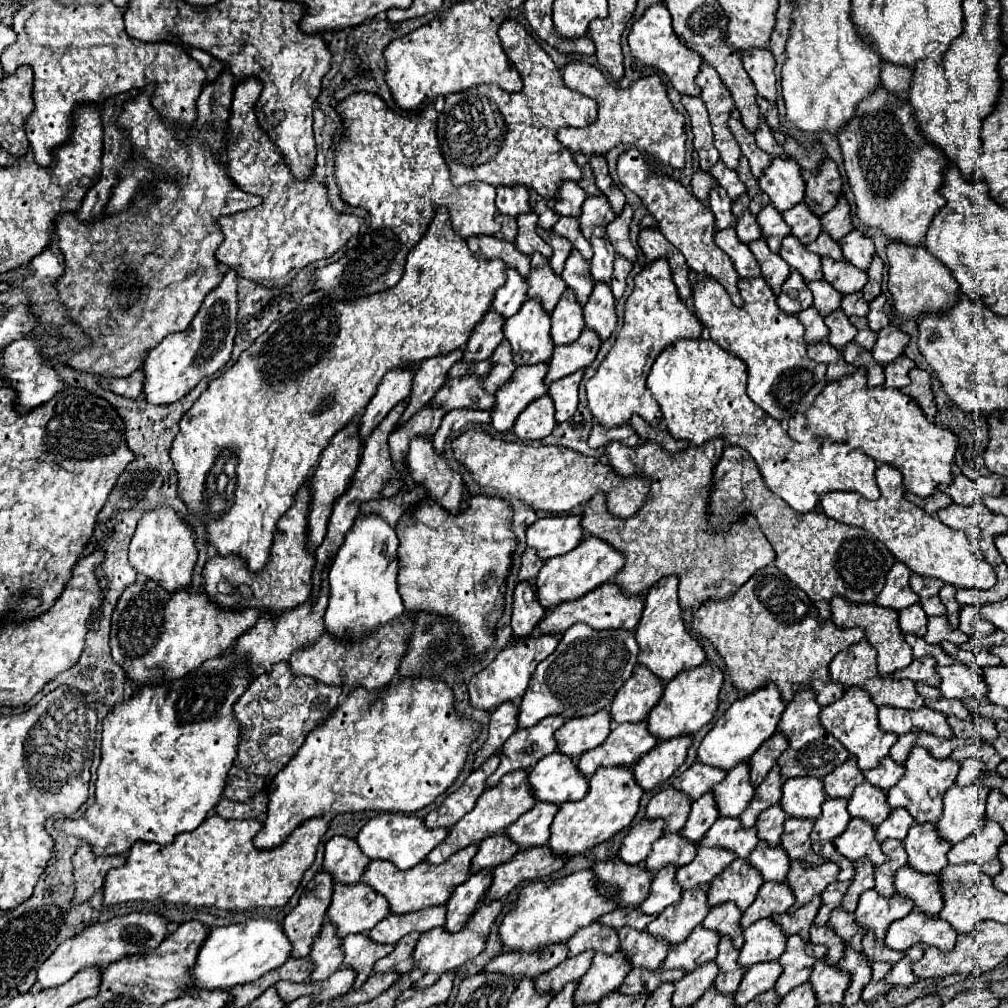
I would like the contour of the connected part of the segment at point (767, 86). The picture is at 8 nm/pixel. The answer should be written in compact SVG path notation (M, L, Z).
M754 50L742 52L742 62L752 78L758 96L766 98L768 102L776 102L776 76L774 76L774 56L770 50Z

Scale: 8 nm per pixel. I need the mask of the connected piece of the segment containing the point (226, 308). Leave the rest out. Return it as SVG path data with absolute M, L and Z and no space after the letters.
M230 268L220 286L206 296L190 326L184 332L166 336L148 354L144 360L144 394L150 404L172 404L180 400L204 376L212 376L230 360L234 336L238 332L238 280L240 276L234 272L234 268Z

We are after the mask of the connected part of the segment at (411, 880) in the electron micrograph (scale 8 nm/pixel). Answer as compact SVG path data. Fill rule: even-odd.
M470 844L466 846L464 850L458 850L454 856L450 856L448 860L444 860L442 864L438 866L432 866L428 862L422 862L422 864L416 864L414 868L406 870L406 872L398 872L394 868L394 864L386 864L384 860L376 860L376 862L370 862L366 872L364 872L364 884L372 886L376 892L380 892L388 904L390 904L390 914L408 914L408 912L416 912L416 910L422 910L422 908L430 908L430 906L440 906L440 904L446 904L446 900L450 898L450 892L466 882L470 878L470 862L474 858L478 850L478 844Z

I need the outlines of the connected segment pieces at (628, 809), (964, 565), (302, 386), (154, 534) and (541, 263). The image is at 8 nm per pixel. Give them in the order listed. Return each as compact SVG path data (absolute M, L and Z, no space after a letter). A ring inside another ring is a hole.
M600 768L592 778L590 778L590 788L586 796L578 802L566 802L560 806L552 826L550 826L550 850L554 856L566 856L574 858L584 854L586 850L594 848L596 844L602 844L610 840L616 832L626 828L636 812L638 812L638 802L642 796L642 788L638 788L634 774L626 768Z
M888 464L878 466L876 480L880 488L880 498L876 502L864 500L856 492L826 492L820 496L822 510L828 518L858 526L878 538L898 562L910 568L910 572L928 576L928 578L940 578L944 584L956 586L956 588L992 588L996 584L996 574L992 566L986 562L982 552L966 540L966 534L960 530L952 530L946 524L942 524L938 518L926 514L922 508L910 504L904 500L904 482L902 474Z
M440 208L436 212L434 220L430 222L430 228L422 236L422 240L408 252L406 266L404 266L404 276L394 288L388 288L386 292L380 292L378 296L364 296L362 300L352 300L352 302L320 300L316 304L308 304L308 306L302 306L298 310L292 310L284 318L270 324L270 328L262 336L258 336L248 350L244 350L240 354L236 364L232 364L220 378L214 378L208 384L208 388L194 402L194 406L180 418L180 432L174 438L172 448L170 448L170 458L174 462L176 472L178 472L178 496L186 504L186 508L202 520L202 524L206 528L206 534L208 534L208 544L216 550L216 554L244 558L250 572L262 572L264 566L270 560L270 548L272 548L272 542L274 542L276 522L294 506L296 492L312 476L314 468L318 466L320 454L330 444L332 436L338 434L348 422L356 420L364 412L364 408L368 406L370 398L376 394L376 388L382 382L386 372L408 368L408 366L418 368L422 364L422 360L426 360L426 358L446 356L452 350L462 348L462 344L466 344L466 336L470 336L470 328L474 328L474 324L478 320L482 320L482 316L490 310L492 296L494 296L496 288L500 288L504 282L506 282L506 264L502 260L480 262L468 250L466 240L460 238L458 234L454 234L446 208Z
M164 506L142 516L142 520L138 522L136 534L132 536L130 554L128 554L130 566L138 574L146 576L148 580L154 580L168 594L174 594L176 590L190 586L196 558L198 558L198 552L194 546L194 534L184 520L178 520L172 508Z
M538 252L532 256L532 270L528 276L528 298L540 300L542 308L546 312L552 312L562 292L566 290L566 284L560 276L554 276L548 266L550 264L546 262L546 258L538 256Z

